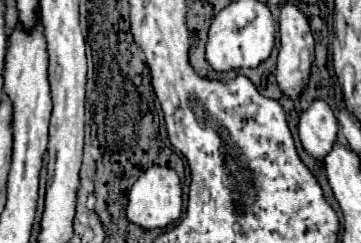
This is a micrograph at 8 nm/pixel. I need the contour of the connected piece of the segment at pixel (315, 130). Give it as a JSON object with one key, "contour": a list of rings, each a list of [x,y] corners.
{"contour":[[[314,99],[308,105],[308,109],[300,113],[298,127],[300,127],[300,141],[312,157],[322,159],[332,149],[338,133],[338,123],[326,101]]]}

